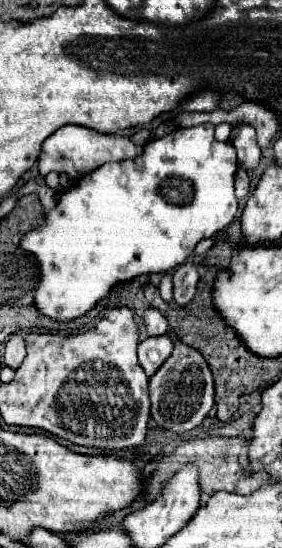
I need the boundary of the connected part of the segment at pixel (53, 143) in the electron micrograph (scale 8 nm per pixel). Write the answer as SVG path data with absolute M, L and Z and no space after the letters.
M64 126L58 128L44 144L42 144L42 154L38 160L38 172L46 176L48 172L64 172L72 180L78 180L92 170L100 168L106 162L122 162L128 158L140 156L142 146L136 146L130 138L124 136L110 136L110 134L100 134L94 130L88 130L84 126Z

